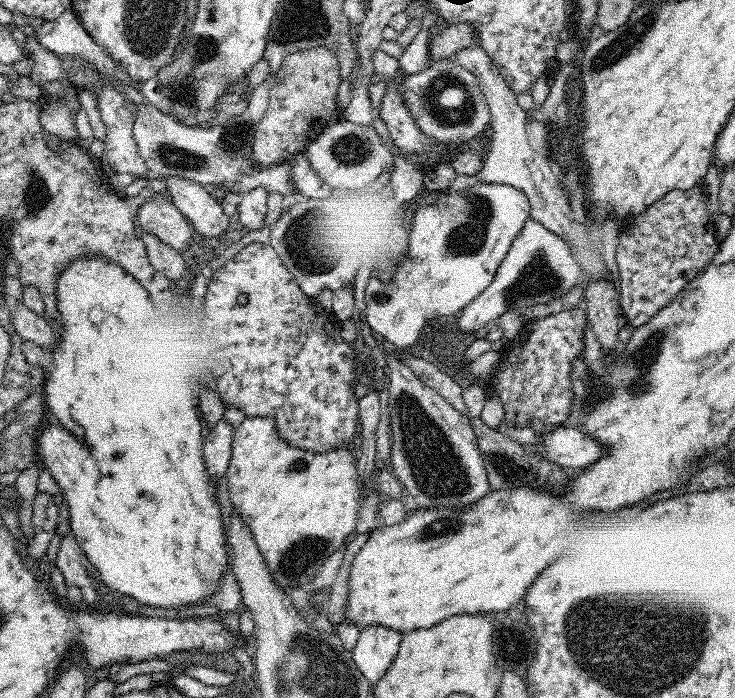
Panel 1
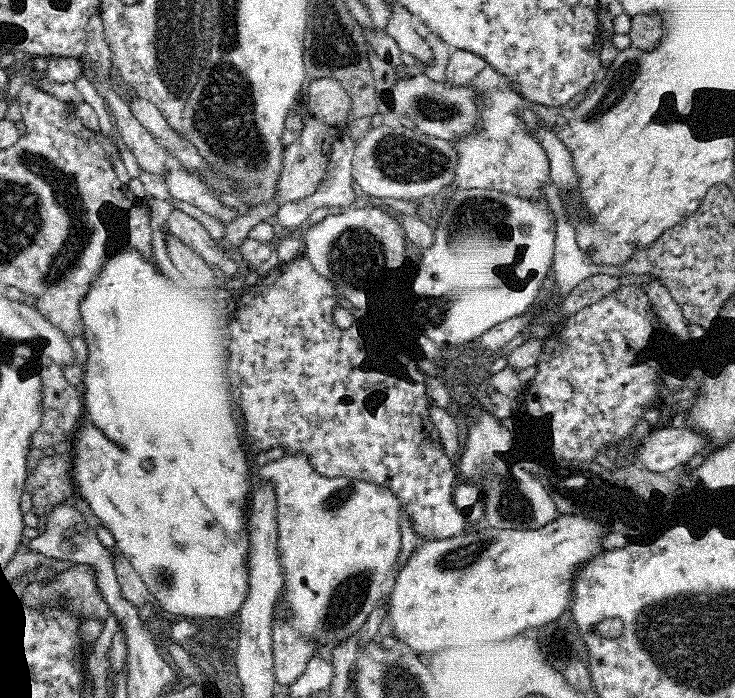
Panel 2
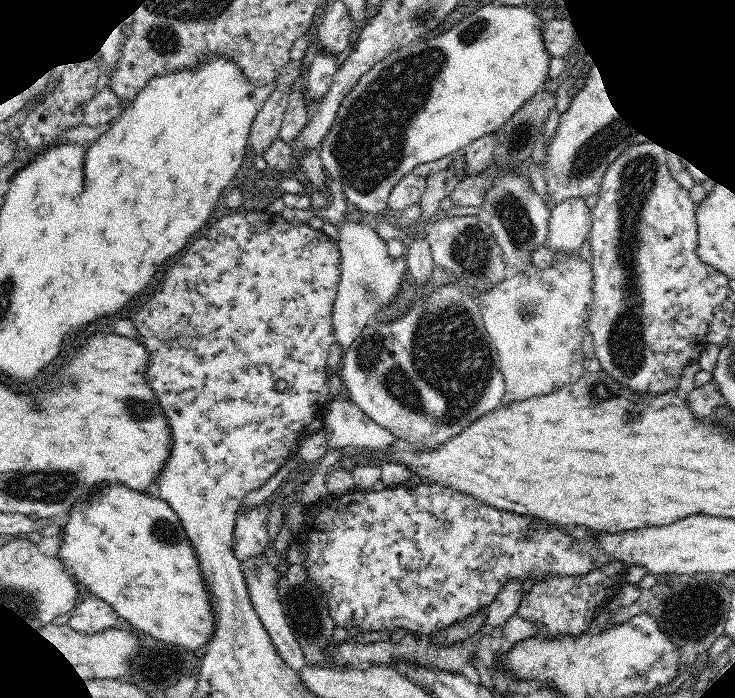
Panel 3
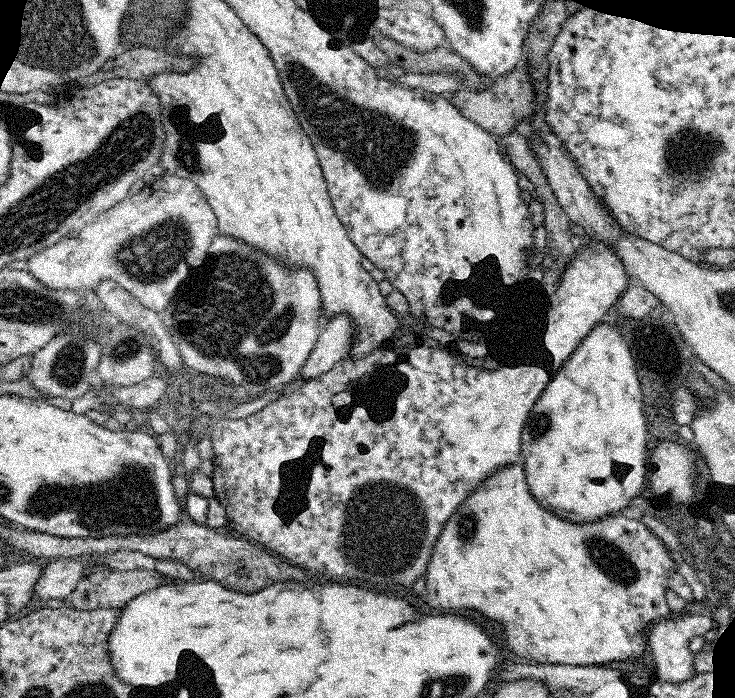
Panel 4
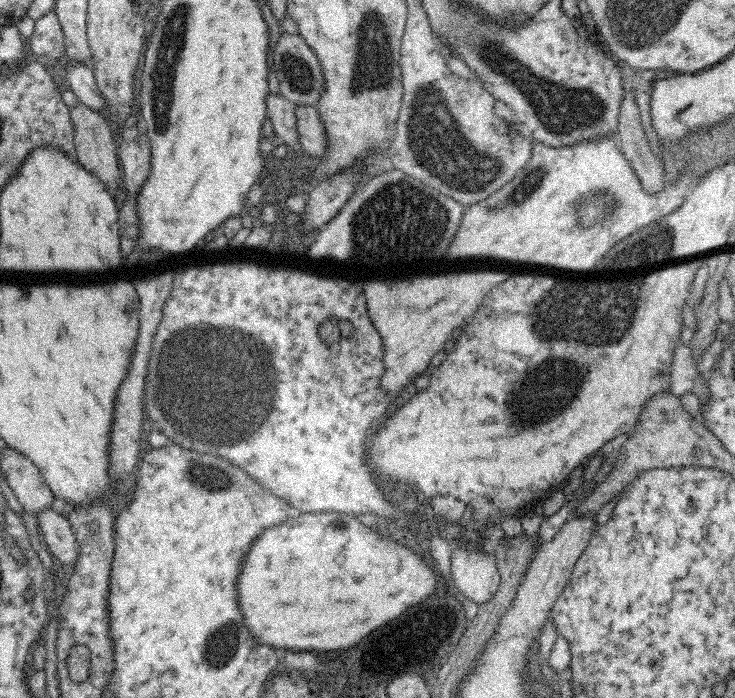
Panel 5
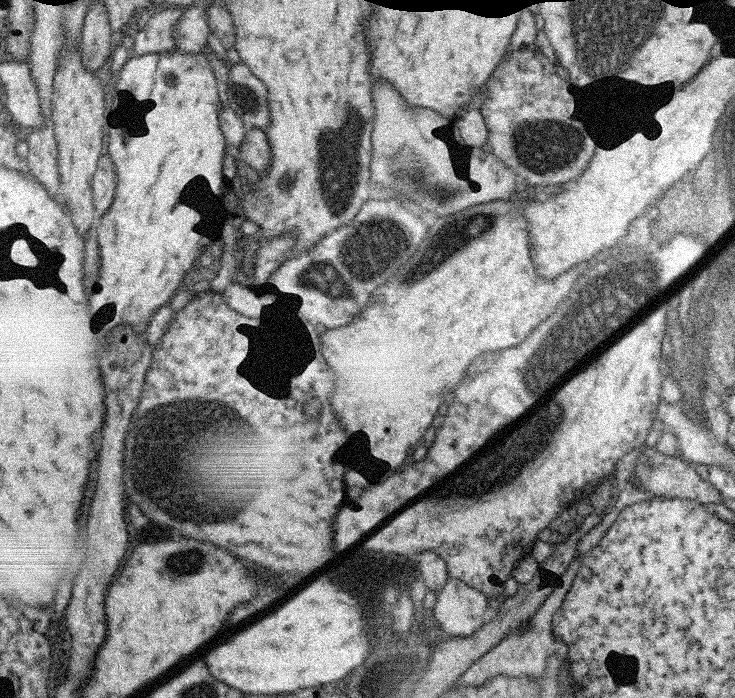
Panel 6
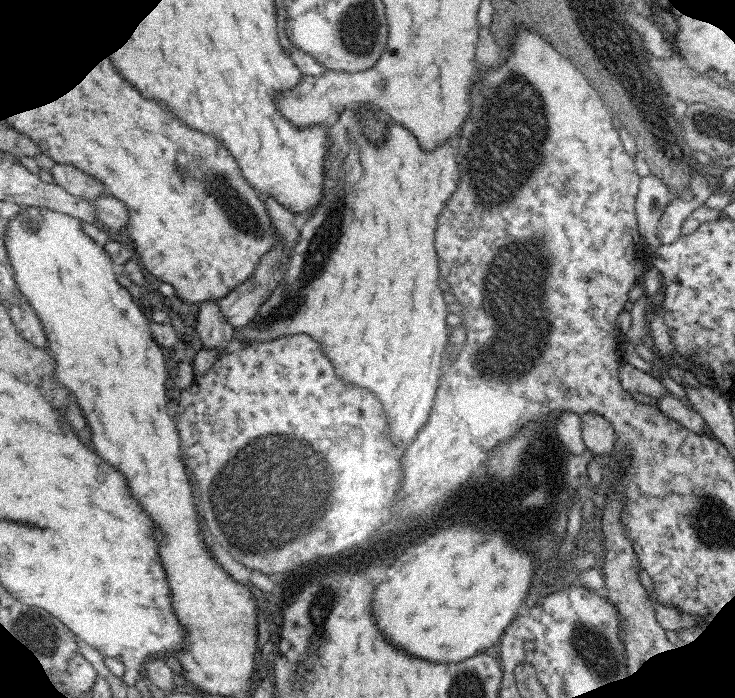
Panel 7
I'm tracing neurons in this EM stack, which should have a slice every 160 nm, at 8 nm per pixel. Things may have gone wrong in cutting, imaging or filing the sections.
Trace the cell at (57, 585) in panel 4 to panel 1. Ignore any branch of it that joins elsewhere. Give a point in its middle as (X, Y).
(190, 198)

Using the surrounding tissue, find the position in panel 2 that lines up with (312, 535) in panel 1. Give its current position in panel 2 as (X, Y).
(374, 554)

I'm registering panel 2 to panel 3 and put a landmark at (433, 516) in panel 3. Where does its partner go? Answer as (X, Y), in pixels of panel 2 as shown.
(581, 338)

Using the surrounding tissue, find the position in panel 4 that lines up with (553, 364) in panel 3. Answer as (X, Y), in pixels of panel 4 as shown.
(177, 204)

